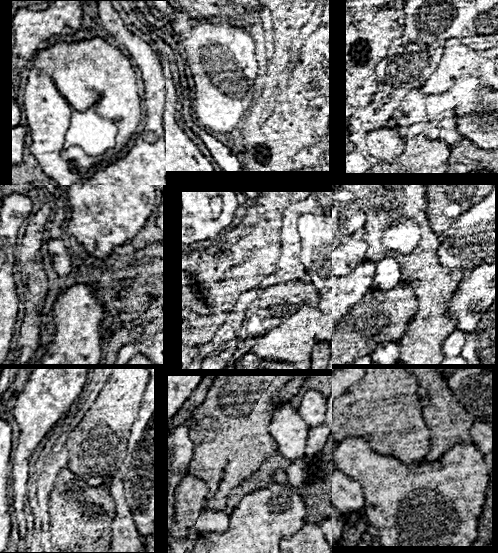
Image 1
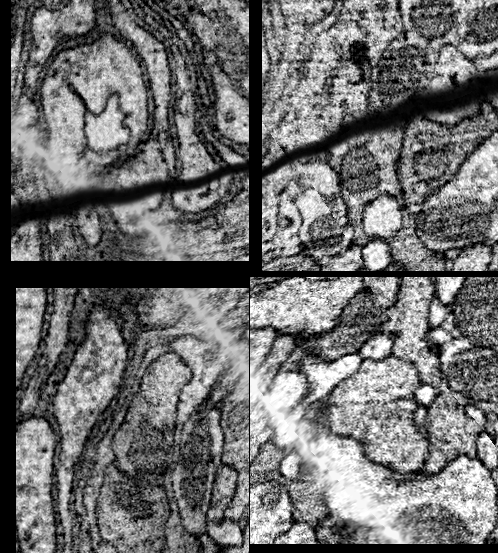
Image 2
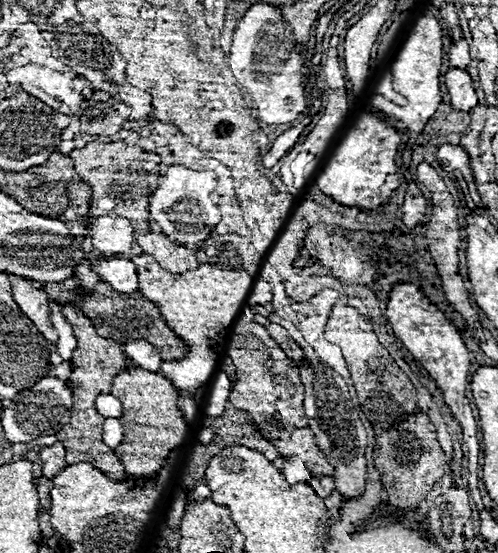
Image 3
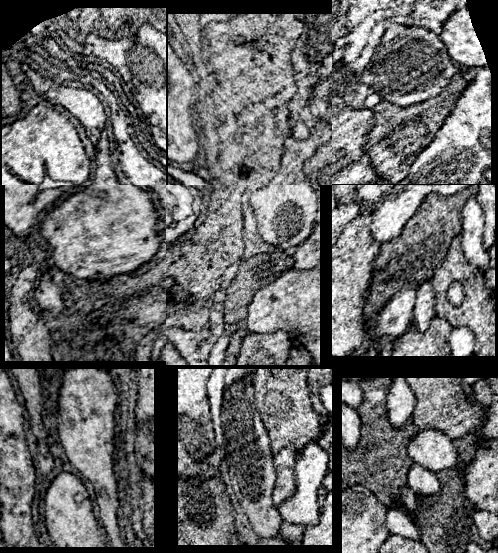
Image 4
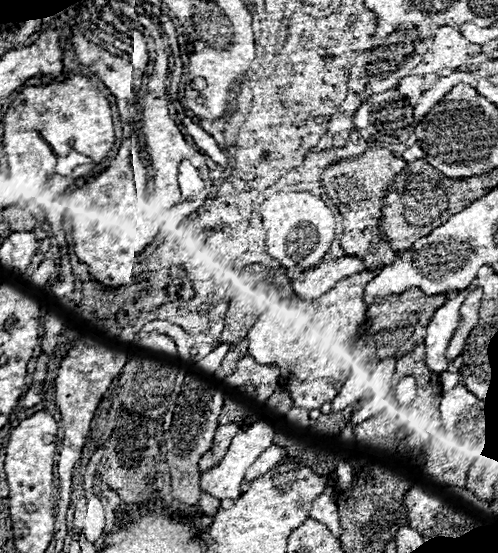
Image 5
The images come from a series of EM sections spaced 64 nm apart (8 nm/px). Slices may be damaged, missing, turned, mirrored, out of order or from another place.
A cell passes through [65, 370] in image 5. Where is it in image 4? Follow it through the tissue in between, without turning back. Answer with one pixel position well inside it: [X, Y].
[86, 423]

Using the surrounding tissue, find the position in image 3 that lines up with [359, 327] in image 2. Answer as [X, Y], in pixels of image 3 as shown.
[154, 331]

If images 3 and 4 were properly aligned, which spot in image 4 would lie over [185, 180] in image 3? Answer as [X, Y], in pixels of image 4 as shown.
[279, 186]

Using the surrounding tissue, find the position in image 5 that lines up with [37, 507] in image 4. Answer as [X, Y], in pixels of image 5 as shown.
[2, 434]

